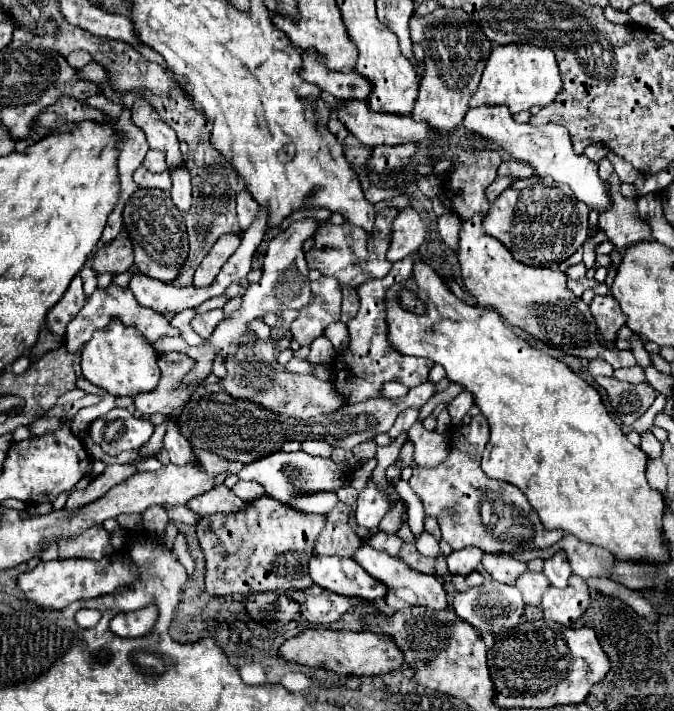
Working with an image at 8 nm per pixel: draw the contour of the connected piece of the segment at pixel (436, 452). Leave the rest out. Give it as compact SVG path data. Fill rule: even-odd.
M418 419L410 431L408 439L414 443L414 461L420 467L436 467L442 461L446 461L450 445L444 443L446 435L444 433L432 433L424 429L422 421Z

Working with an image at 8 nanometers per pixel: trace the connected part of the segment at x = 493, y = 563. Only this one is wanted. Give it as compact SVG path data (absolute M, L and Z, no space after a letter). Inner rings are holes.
M484 553L484 557L482 557L482 567L490 573L492 579L496 579L500 583L514 583L518 579L518 575L522 575L522 571L528 569L526 563L520 563L510 557L488 555L488 553Z

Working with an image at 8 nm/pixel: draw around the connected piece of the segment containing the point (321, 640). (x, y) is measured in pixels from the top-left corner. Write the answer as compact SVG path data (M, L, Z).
M306 629L298 637L288 639L280 649L278 657L290 663L334 671L338 675L380 675L402 665L402 653L394 641L386 635L372 631L332 631L332 629Z

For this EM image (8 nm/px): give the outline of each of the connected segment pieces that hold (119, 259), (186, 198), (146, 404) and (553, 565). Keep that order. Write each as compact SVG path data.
M126 227L120 231L120 235L114 241L100 245L92 261L94 261L96 273L112 271L114 275L118 275L130 269L134 263L134 249L132 249L130 237L126 235Z
M176 169L170 175L172 175L172 201L178 207L178 211L186 215L186 211L190 211L190 203L192 203L190 173L188 173L188 169Z
M162 353L158 359L162 379L154 391L140 393L134 399L134 405L142 415L162 413L168 417L178 407L186 405L190 397L194 395L192 387L184 385L184 377L190 373L190 367L194 367L194 359L190 359L186 353Z
M558 551L556 555L552 555L550 559L544 561L544 575L550 579L550 583L554 587L558 587L558 589L568 587L568 579L570 579L572 571L570 571L564 551Z

